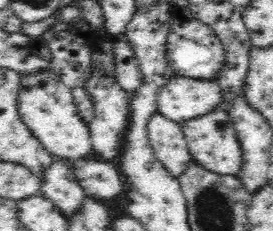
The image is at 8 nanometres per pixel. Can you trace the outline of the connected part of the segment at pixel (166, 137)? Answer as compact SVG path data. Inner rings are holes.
M159 112L155 113L147 124L149 141L156 160L163 162L165 170L179 178L188 167L192 156L188 151L181 126L167 120Z

